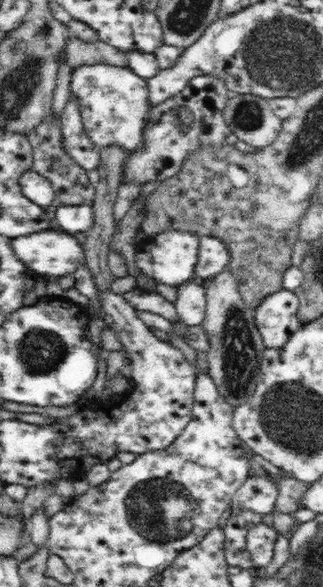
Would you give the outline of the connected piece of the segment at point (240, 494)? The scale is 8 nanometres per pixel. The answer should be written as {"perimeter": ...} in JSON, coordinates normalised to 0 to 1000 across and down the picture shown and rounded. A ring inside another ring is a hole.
{"perimeter":[[[774,811],[721,848],[715,874],[780,869],[793,874],[839,874],[861,848],[861,821],[830,811]]]}

